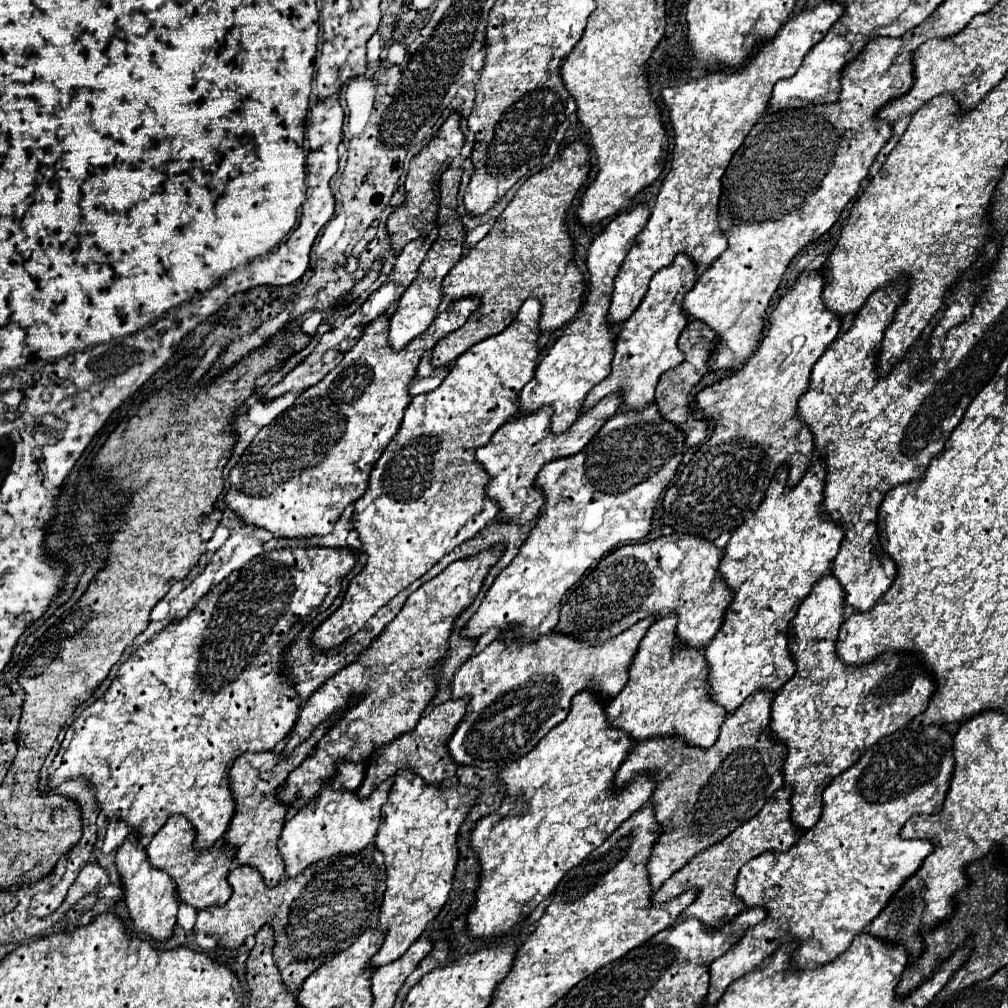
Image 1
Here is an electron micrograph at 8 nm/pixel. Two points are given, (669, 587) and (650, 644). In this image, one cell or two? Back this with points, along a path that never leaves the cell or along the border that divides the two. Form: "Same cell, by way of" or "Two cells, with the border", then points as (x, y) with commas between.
Two cells, with the border (657, 619), (670, 614), (675, 614), (677, 616), (675, 639), (678, 643), (678, 646), (680, 648), (705, 648)

